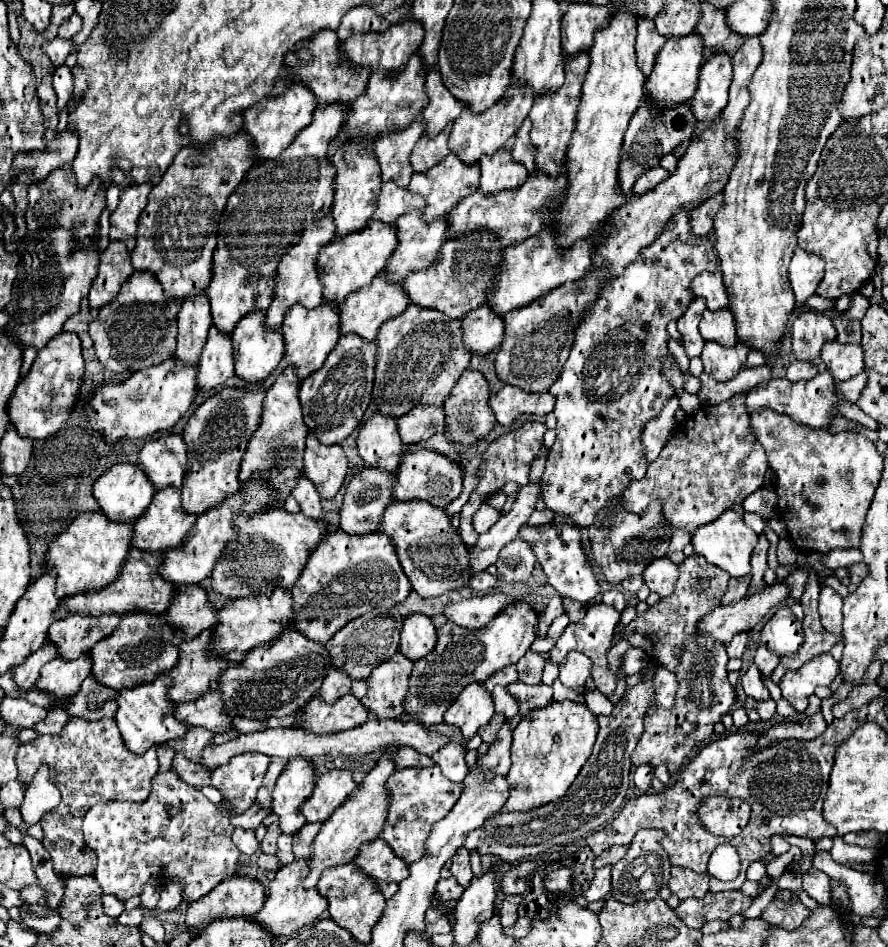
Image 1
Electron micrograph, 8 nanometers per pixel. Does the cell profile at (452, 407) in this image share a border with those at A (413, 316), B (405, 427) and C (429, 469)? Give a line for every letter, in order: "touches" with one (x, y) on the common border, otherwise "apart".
A: touches (455, 384)
B: touches (444, 418)
C: apart

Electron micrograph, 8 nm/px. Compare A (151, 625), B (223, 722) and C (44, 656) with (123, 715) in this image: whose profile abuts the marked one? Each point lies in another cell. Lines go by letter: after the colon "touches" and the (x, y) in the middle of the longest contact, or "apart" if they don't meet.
A: touches (144, 683)
B: touches (178, 717)
C: apart

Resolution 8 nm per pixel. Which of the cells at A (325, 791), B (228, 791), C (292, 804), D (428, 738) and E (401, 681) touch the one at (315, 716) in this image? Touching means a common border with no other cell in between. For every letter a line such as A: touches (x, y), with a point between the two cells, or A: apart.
A: apart
B: apart
C: apart
D: touches (331, 732)
E: touches (363, 705)

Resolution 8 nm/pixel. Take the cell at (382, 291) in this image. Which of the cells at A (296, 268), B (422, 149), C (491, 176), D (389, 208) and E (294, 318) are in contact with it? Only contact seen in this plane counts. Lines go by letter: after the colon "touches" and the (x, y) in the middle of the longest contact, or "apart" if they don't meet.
A: apart
B: apart
C: apart
D: apart
E: touches (339, 319)

